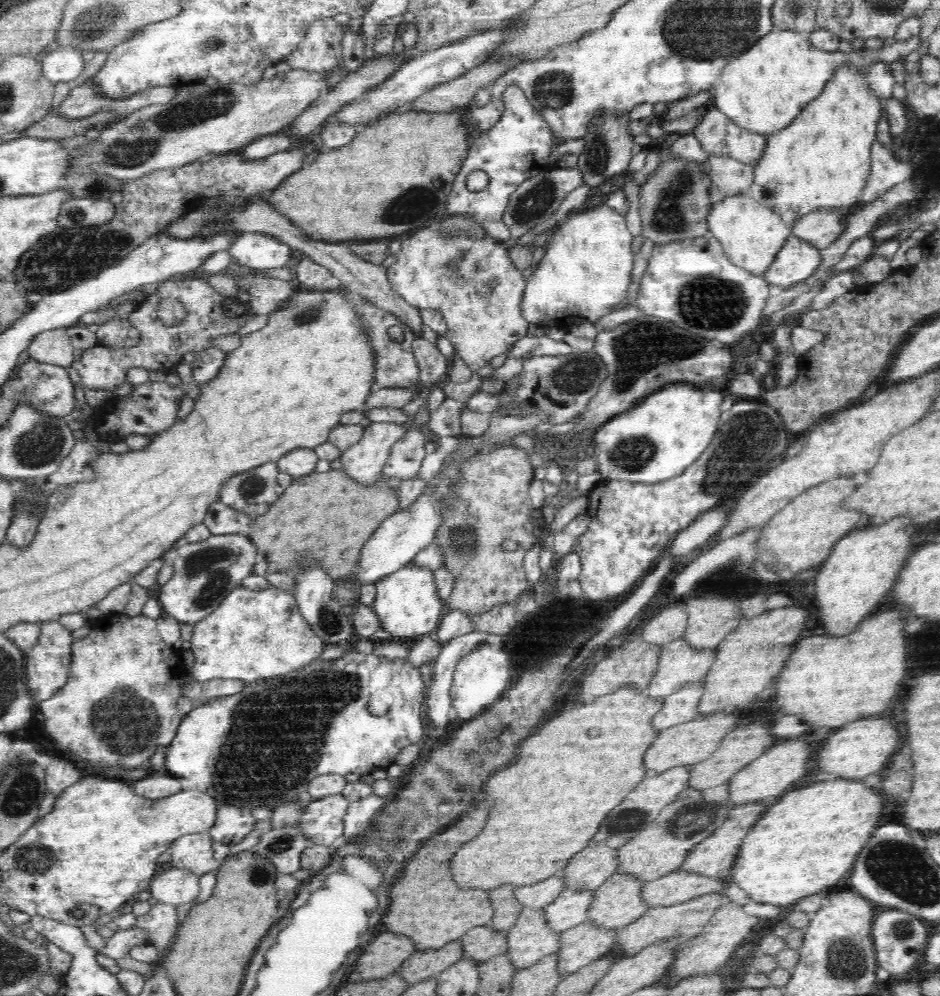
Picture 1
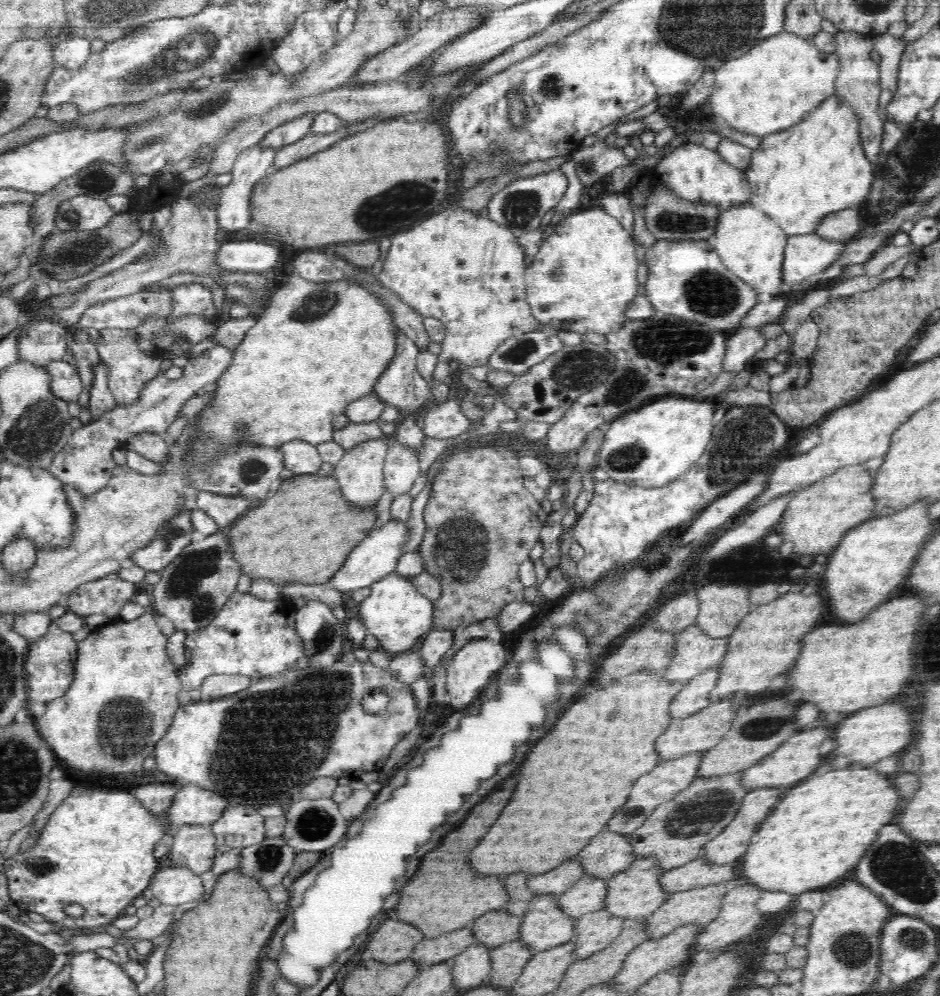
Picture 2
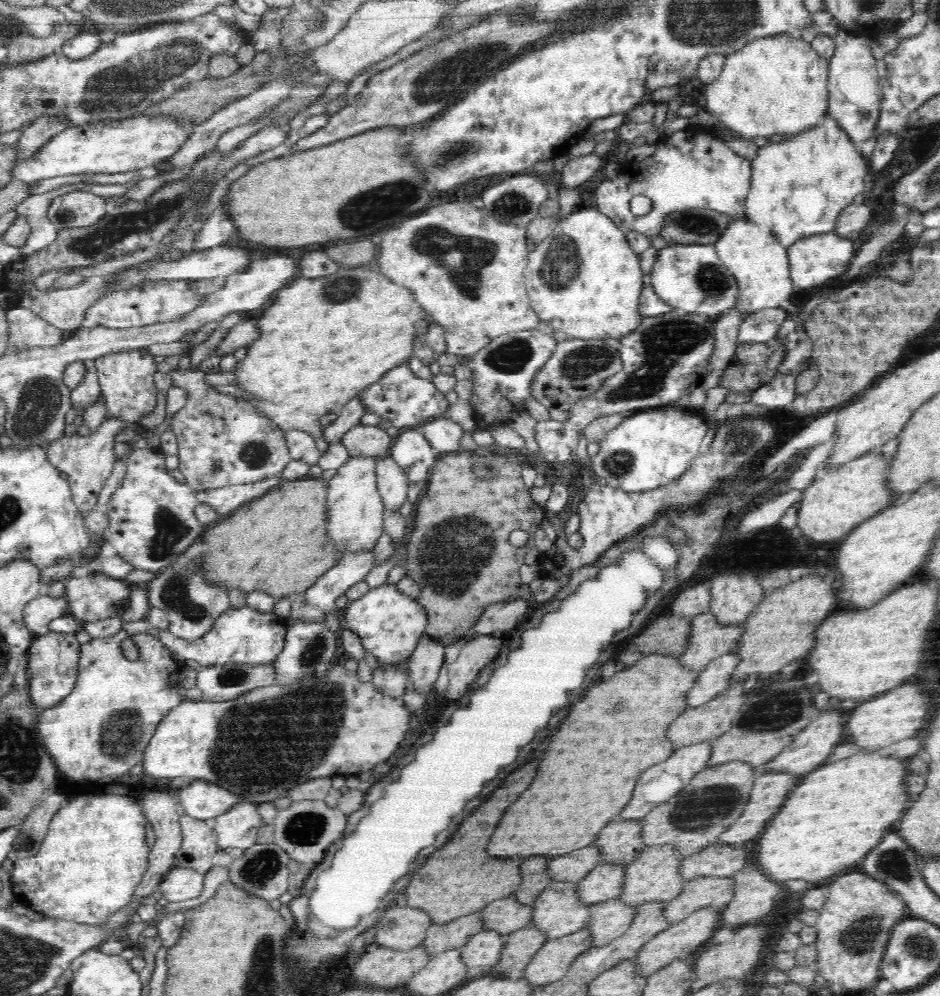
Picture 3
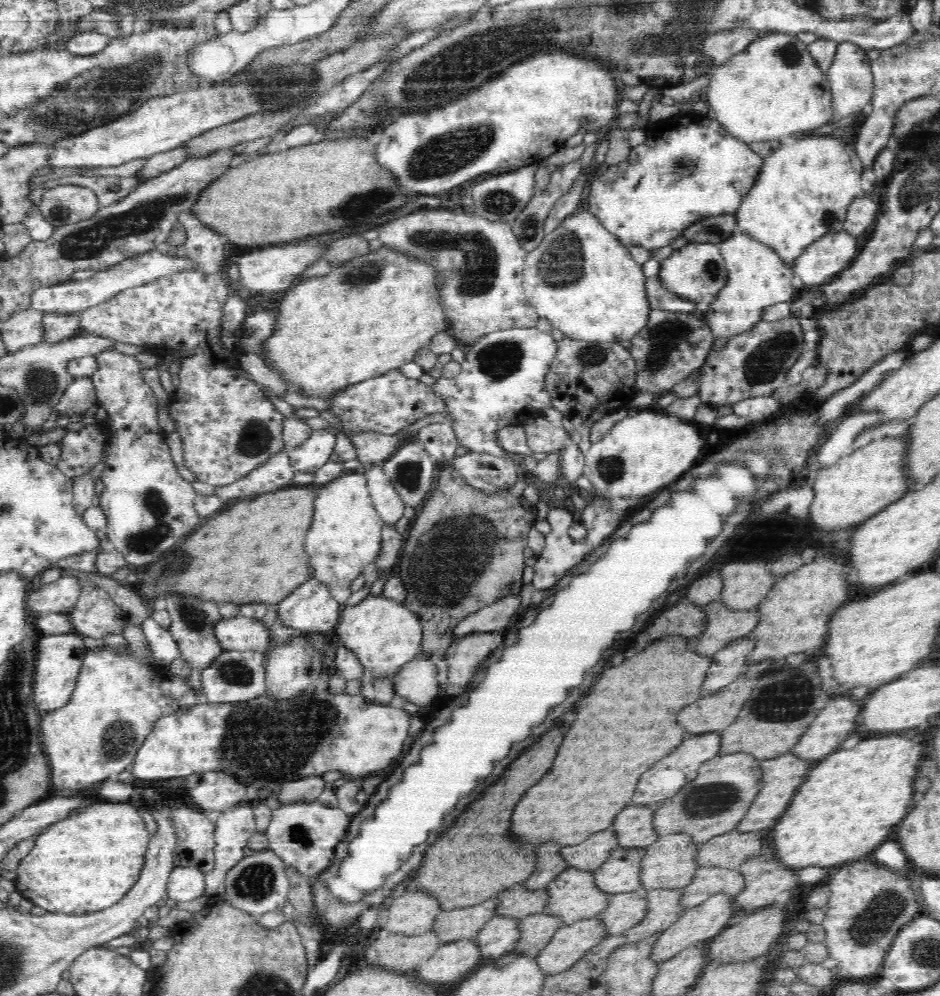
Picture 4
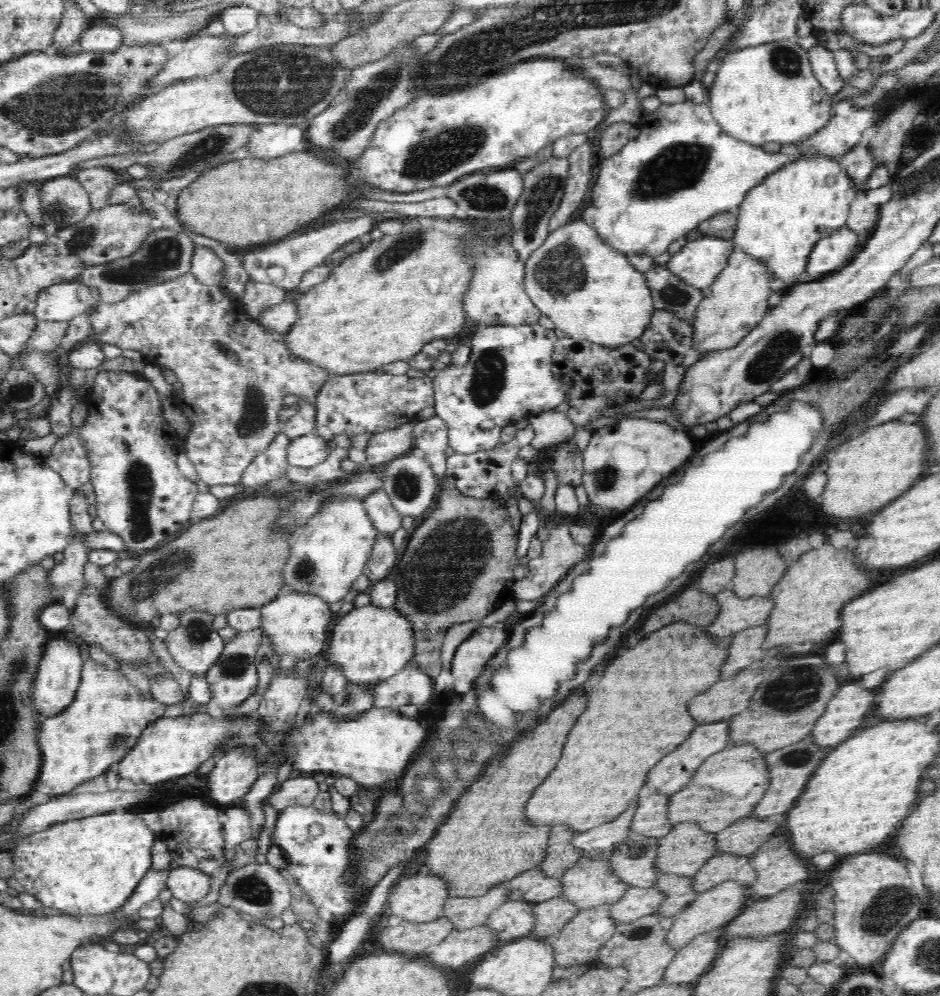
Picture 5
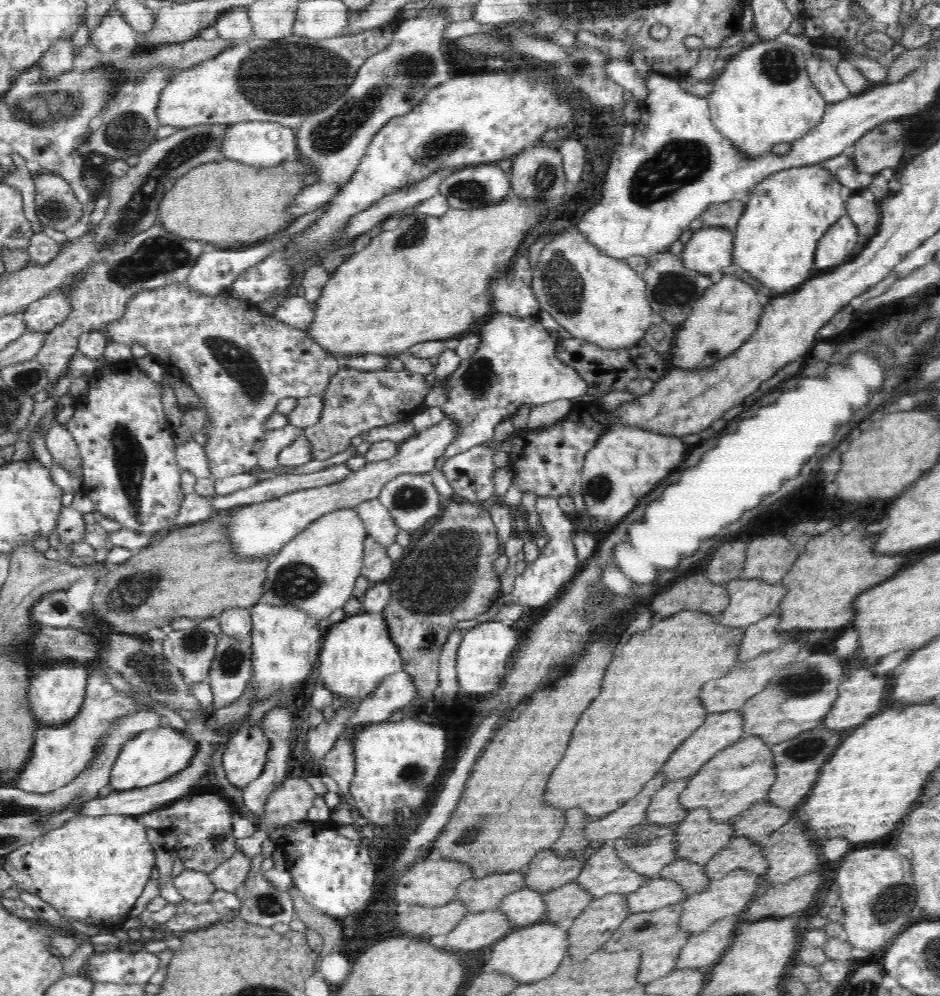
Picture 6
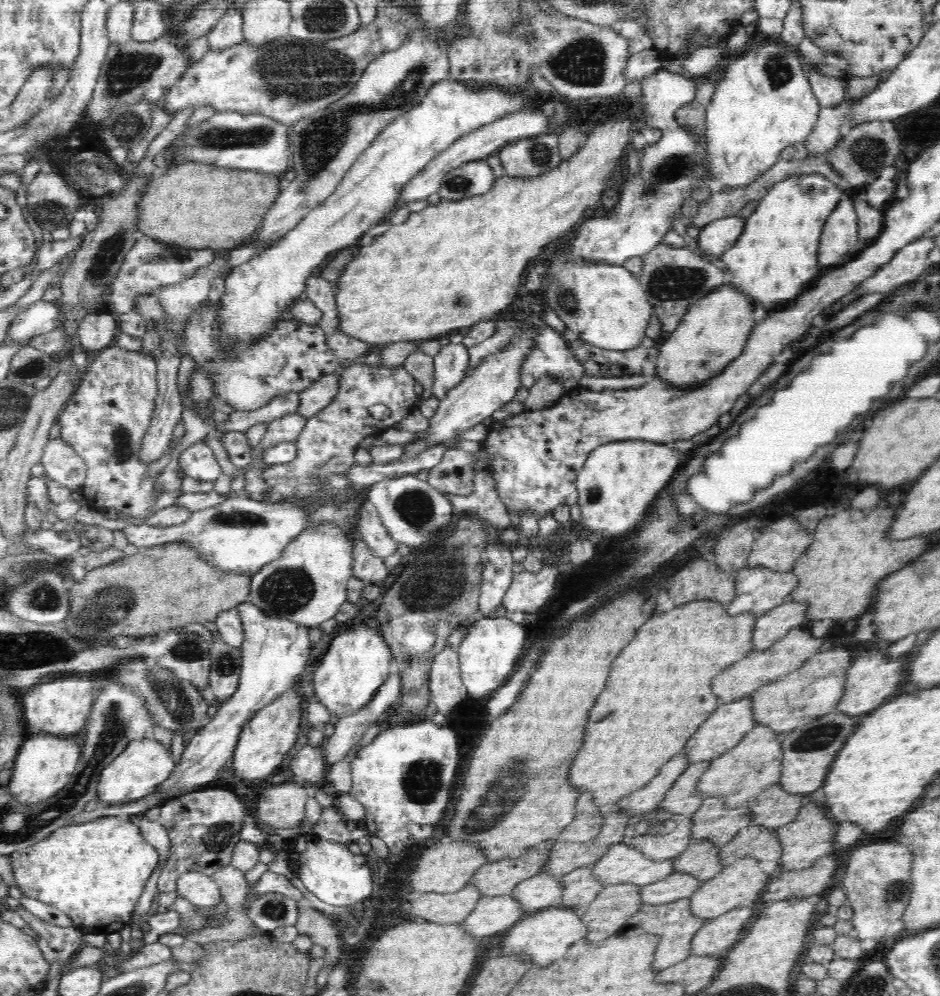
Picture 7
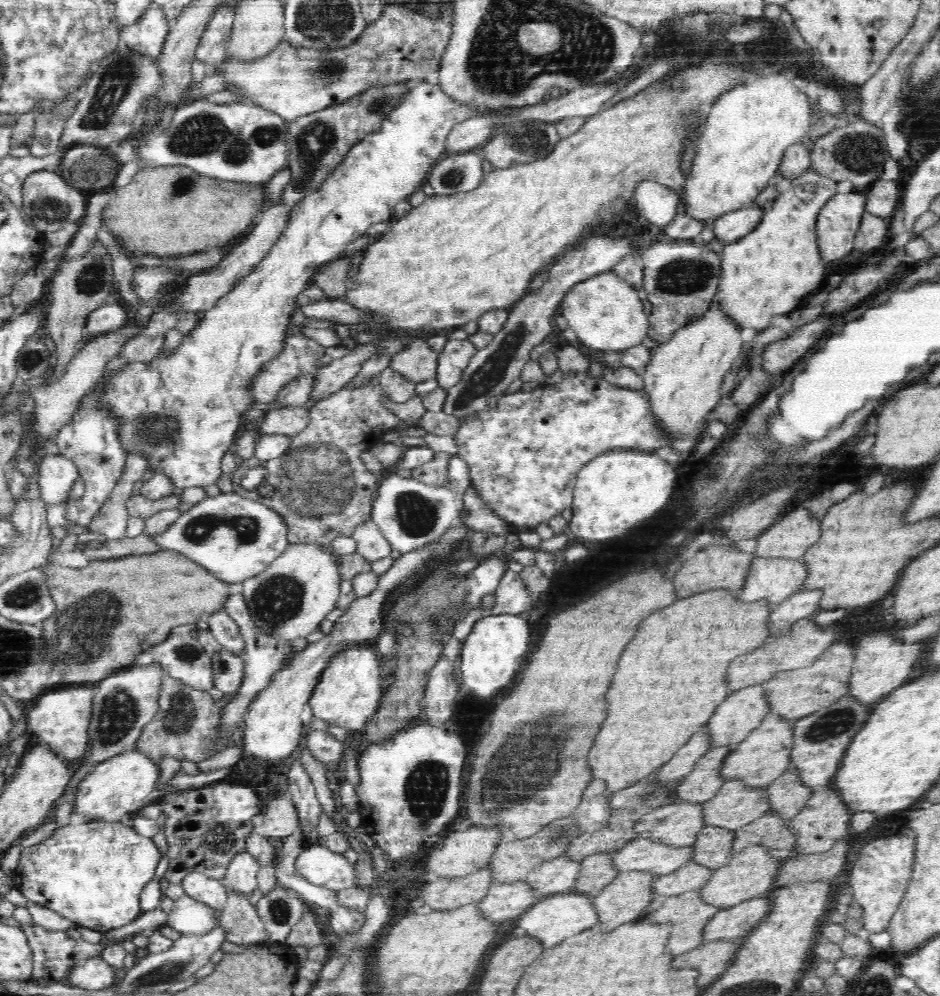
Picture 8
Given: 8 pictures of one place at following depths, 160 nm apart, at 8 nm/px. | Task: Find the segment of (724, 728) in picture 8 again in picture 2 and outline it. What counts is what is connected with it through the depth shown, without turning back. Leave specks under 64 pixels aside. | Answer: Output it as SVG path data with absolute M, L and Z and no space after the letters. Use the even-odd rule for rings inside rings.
M692 752L692 754L686 754L686 756L681 756L674 760L667 760L664 764L656 766L652 772L648 772L646 776L642 776L640 780L636 780L628 802L622 808L618 808L616 814L612 816L612 820L608 822L608 830L628 836L638 830L659 804L672 800L680 791L688 788L688 785L697 778L697 770L703 754L704 752Z

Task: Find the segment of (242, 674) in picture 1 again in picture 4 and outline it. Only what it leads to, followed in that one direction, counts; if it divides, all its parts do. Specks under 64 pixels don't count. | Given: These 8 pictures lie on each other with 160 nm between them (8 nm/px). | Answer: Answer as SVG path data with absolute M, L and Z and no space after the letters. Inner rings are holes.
M244 615L223 618L216 623L215 637L222 651L261 652L266 655L270 648L270 631L262 619L252 619ZM151 617L144 619L140 627L144 631L147 643L152 650L154 662L167 668L167 665L174 659L181 657L178 643L173 639L169 629L160 626Z

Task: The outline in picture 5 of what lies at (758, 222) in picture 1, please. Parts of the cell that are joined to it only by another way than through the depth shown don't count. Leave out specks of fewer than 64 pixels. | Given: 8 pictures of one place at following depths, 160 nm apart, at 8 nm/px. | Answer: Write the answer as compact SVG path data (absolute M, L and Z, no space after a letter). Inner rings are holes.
M732 251L724 270L714 284L706 288L696 308L692 322L692 347L704 354L736 346L769 311L768 298L775 292L770 286L772 280L768 267L760 259L744 251Z

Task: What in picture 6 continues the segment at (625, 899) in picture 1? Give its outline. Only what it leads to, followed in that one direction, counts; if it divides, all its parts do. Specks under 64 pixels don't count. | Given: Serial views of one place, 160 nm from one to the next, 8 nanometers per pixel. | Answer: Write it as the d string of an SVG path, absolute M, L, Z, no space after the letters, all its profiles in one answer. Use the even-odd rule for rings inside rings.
M707 808L691 810L675 830L676 860L694 864L708 863L734 838L730 821L716 822Z

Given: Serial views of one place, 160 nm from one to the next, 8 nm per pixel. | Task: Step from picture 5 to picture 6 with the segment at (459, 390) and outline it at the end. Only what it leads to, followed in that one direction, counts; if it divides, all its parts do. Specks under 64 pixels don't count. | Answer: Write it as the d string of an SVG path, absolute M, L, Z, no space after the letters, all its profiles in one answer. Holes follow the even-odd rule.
M496 314L478 332L481 341L477 351L463 360L456 372L448 378L448 400L442 404L442 413L457 422L456 438L447 448L443 456L452 458L457 454L470 451L473 447L495 441L496 426L509 420L522 405L532 407L567 399L572 400L587 394L588 384L578 376L576 370L568 368L556 356L556 347L560 340L553 331L548 331L539 319L520 318L508 314Z

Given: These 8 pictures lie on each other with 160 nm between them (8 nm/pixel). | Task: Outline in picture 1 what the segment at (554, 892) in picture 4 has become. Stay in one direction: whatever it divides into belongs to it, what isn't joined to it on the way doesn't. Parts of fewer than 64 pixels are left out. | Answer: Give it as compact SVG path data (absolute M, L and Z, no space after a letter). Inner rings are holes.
M523 907L508 930L506 955L518 971L560 948L559 933L548 926L545 917L542 908Z

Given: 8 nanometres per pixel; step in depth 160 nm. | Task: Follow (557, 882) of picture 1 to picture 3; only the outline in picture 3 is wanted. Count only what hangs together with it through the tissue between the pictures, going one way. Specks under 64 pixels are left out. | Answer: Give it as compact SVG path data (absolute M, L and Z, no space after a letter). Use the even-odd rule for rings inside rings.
M591 845L569 854L554 857L548 862L547 874L552 881L579 883L601 863L600 847Z

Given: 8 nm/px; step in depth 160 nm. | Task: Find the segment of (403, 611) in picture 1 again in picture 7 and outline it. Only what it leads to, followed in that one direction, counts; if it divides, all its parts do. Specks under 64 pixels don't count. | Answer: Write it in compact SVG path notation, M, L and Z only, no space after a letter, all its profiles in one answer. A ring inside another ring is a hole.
M364 621L335 636L313 673L315 696L339 718L354 714L374 696L392 672L393 654L373 621Z

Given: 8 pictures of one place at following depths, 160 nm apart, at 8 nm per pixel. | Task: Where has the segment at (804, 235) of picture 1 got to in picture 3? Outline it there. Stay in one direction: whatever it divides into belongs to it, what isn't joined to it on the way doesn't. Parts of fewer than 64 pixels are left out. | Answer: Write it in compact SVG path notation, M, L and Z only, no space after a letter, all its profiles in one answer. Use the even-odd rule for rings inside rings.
M854 203L848 205L836 218L836 224L833 231L838 236L843 236L854 242L860 234L866 233L866 226L870 222L872 210L864 203L856 205Z

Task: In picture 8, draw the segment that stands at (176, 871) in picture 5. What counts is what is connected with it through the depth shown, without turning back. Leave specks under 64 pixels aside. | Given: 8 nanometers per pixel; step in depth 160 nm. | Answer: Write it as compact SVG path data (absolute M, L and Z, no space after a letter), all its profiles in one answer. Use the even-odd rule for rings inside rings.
M194 871L182 880L182 889L185 895L196 901L207 904L220 911L228 902L228 890L221 877L205 872Z

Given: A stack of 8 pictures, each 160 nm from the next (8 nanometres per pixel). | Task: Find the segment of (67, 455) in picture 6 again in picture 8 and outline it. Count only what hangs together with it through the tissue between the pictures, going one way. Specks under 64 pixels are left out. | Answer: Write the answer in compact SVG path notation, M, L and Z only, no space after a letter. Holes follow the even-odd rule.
M60 454L40 459L38 473L39 493L47 506L67 503L68 493L80 478L76 464Z

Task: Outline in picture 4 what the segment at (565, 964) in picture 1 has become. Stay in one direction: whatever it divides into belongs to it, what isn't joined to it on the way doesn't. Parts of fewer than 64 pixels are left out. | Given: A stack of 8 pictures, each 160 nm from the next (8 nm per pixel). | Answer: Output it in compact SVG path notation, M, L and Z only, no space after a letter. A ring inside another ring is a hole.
M626 892L612 895L608 906L598 915L608 936L627 931L647 916L647 900L642 892Z

